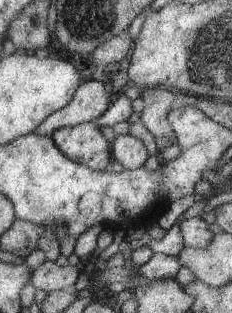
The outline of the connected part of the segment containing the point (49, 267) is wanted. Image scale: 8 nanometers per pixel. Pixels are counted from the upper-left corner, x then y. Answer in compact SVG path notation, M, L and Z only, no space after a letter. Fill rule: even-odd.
M43 261L31 270L30 282L35 288L43 292L71 290L80 271L80 266L57 266L55 261Z

